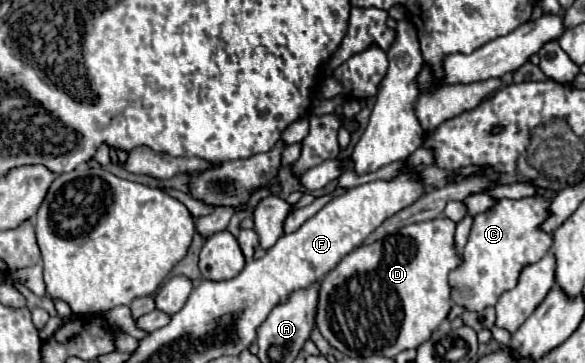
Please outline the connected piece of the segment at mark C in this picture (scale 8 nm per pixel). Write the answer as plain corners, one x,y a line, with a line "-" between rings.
538,196
520,200
498,200
486,214
474,216
474,224
464,250
460,252
460,266
448,276
452,286
450,298
464,310
480,312
494,306
498,298
518,284
524,266
538,262
550,250
550,234
538,230
542,218
548,214
550,202

